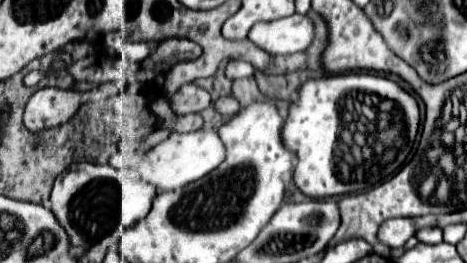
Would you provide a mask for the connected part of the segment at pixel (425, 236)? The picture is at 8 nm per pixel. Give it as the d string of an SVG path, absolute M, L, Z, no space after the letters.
M421 229L421 231L417 231L417 235L415 235L421 243L427 243L427 245L437 245L437 243L441 243L443 241L443 233L441 233L441 229Z

